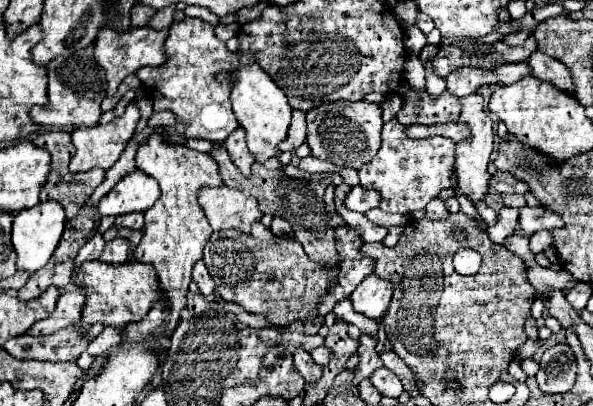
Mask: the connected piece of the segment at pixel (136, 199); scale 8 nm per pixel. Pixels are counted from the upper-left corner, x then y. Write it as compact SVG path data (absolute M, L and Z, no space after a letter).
M143 171L129 173L119 181L101 201L99 201L99 213L101 215L125 215L133 211L147 211L155 205L155 201L161 197L159 185Z

